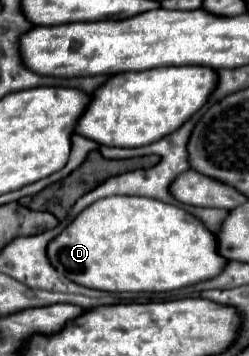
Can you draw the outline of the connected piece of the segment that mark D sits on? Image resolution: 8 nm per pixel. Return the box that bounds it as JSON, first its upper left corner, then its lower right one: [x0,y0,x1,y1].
[48,196,226,292]

